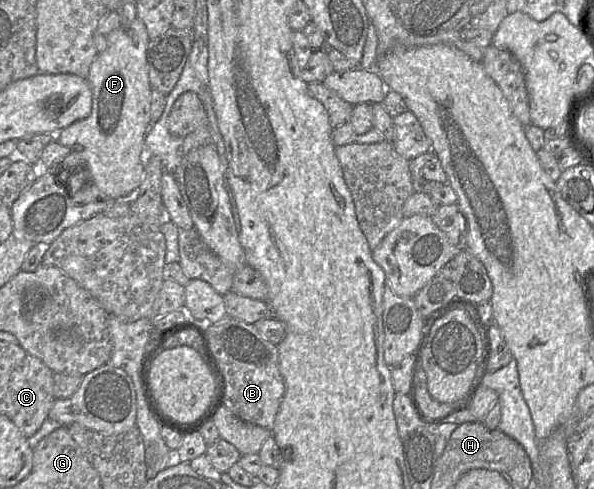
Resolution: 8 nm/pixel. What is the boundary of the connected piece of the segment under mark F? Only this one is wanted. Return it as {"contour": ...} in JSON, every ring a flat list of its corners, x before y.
{"contour":[[136,17,129,25,121,25,108,35,108,46,93,61,87,78,92,90,90,115,63,129,57,141,81,154,86,161,93,183,105,195,113,199,131,198,142,183,145,171,145,138,152,127,151,85,147,48,149,36,144,22]]}

